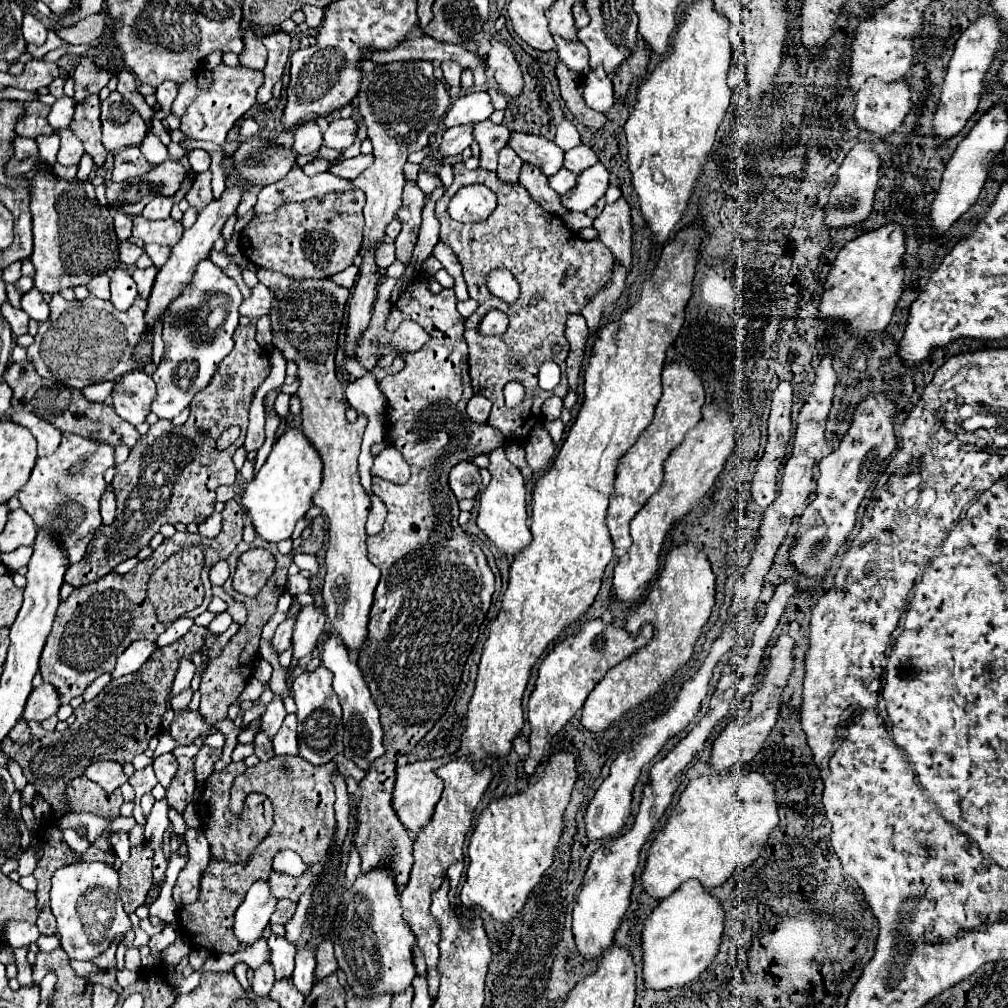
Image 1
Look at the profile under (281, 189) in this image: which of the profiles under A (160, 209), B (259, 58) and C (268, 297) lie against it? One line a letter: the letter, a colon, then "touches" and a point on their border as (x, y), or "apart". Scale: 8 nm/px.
A: apart
B: apart
C: apart

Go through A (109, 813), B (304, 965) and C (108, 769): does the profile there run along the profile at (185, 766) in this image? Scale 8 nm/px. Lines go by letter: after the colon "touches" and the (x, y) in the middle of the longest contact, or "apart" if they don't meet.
A: apart
B: apart
C: apart

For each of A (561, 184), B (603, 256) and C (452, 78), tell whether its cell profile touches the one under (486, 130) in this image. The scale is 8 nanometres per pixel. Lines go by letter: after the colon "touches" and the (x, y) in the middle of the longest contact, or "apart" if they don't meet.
A: apart
B: touches (487, 170)
C: apart

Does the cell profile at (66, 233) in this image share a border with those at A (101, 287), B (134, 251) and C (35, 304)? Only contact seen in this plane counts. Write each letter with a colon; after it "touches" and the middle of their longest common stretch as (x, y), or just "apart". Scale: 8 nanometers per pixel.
A: touches (95, 276)
B: touches (119, 254)
C: touches (38, 289)

